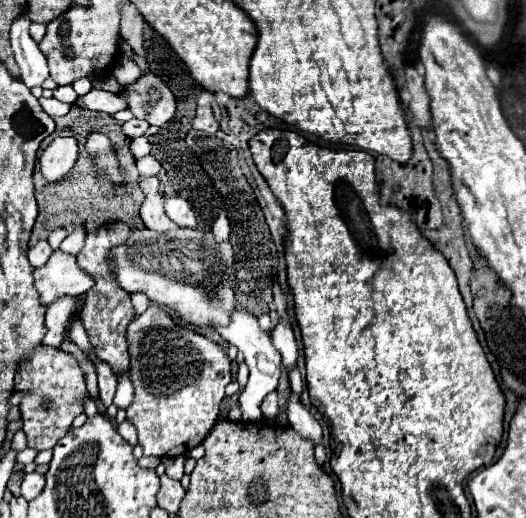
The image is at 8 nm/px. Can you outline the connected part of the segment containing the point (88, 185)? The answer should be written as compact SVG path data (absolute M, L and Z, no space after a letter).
M80 140L80 156L72 172L56 182L48 184L46 180L34 180L34 190L36 190L36 200L40 214L36 218L30 246L34 246L38 240L46 240L48 234L56 228L64 228L68 234L74 232L76 228L84 228L86 232L94 232L96 228L112 222L124 222L130 228L136 228L136 218L138 218L138 208L144 200L144 194L140 188L116 188L112 184L106 184L104 180L98 180L98 174L94 172L94 164L90 162L92 158L84 150L84 142Z

